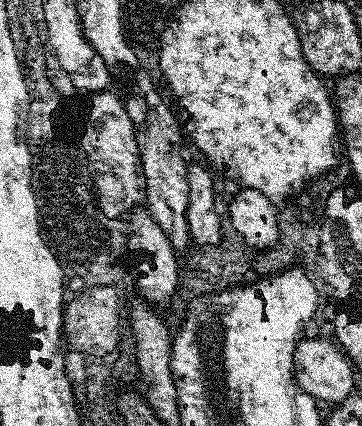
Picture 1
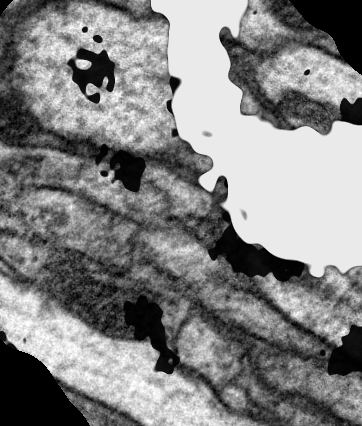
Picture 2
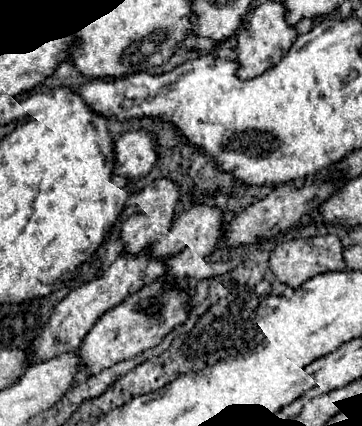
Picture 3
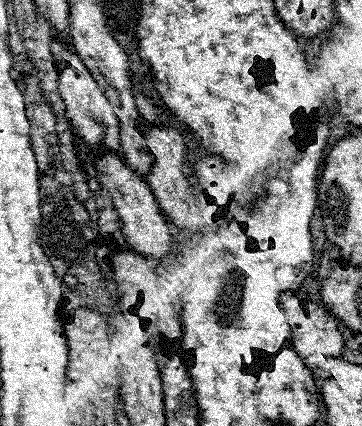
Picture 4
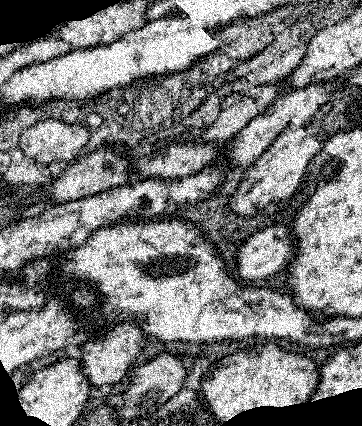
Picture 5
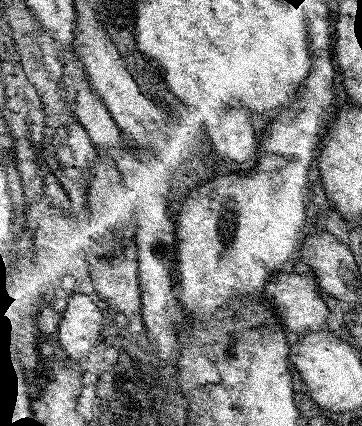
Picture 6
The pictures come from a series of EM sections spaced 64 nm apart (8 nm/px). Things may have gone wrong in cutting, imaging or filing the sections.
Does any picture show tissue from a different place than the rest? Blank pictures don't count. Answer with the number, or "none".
none

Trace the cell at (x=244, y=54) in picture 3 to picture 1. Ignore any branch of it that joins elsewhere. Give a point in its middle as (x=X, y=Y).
(x=322, y=371)

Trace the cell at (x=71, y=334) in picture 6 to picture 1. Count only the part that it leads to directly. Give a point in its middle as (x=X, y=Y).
(x=91, y=320)

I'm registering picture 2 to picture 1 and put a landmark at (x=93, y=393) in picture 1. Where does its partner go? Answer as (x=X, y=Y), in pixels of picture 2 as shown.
(x=261, y=397)

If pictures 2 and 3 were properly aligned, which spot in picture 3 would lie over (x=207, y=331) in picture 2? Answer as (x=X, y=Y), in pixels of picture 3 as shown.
(x=286, y=246)

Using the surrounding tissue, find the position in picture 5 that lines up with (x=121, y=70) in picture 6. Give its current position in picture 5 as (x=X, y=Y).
(x=306, y=122)

